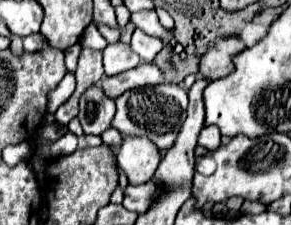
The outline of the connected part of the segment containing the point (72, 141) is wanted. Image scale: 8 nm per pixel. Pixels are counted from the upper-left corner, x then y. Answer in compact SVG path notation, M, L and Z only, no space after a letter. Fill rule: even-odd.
M67 132L67 134L63 134L57 142L51 144L51 154L53 154L53 156L57 156L59 152L67 154L67 152L71 152L71 150L77 148L77 142L79 142L79 138L77 138L73 132Z

